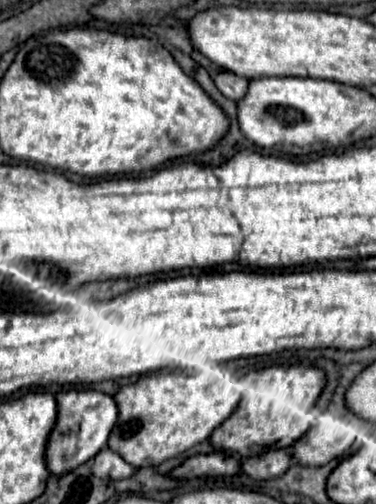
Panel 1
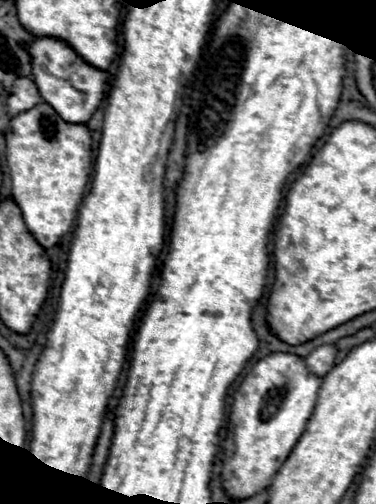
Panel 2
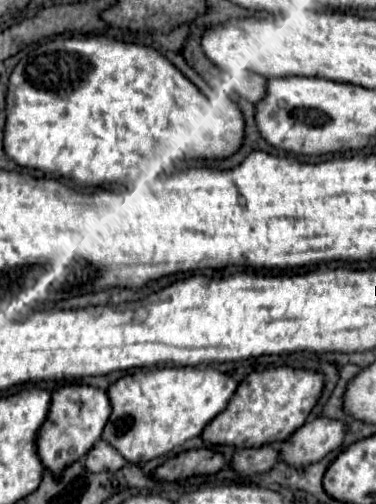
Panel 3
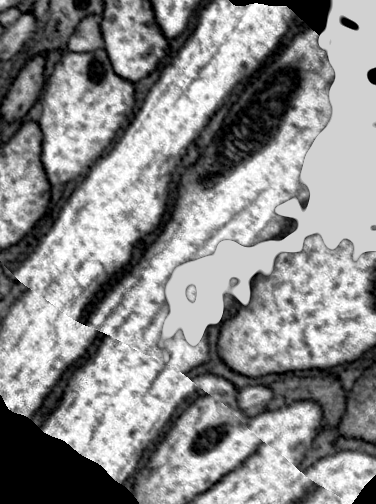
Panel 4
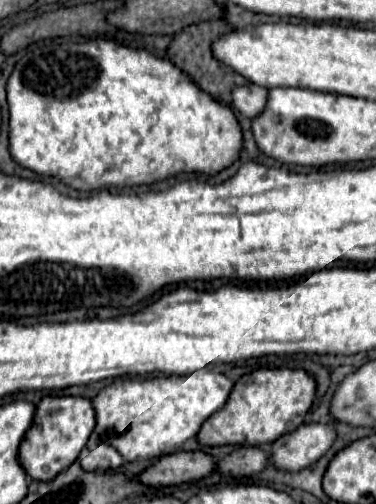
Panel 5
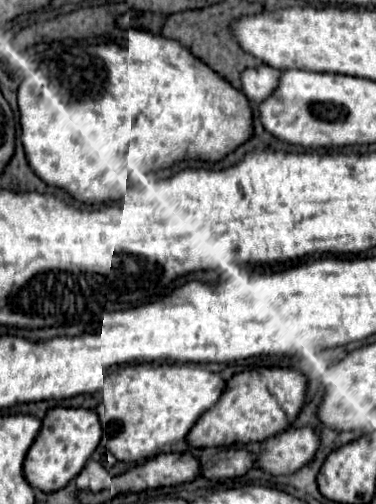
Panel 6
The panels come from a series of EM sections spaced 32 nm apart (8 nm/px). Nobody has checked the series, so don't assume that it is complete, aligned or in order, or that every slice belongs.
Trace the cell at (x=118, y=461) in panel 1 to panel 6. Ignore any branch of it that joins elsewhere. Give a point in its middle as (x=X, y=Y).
(x=95, y=478)

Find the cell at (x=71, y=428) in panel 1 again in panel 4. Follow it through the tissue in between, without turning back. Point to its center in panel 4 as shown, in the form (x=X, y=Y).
(x=134, y=44)

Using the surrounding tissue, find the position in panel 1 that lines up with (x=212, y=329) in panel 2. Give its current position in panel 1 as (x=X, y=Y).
(x=246, y=199)

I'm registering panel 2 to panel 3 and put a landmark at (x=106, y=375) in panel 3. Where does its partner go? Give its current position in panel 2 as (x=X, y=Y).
(x=100, y=126)

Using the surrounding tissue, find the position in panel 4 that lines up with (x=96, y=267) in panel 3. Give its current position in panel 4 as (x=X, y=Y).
(x=230, y=161)

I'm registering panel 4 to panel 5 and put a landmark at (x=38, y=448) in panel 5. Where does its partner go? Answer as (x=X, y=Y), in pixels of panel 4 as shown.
(x=136, y=10)

